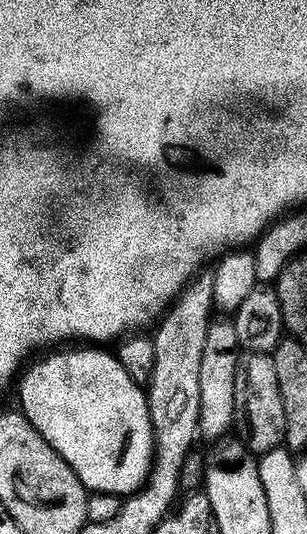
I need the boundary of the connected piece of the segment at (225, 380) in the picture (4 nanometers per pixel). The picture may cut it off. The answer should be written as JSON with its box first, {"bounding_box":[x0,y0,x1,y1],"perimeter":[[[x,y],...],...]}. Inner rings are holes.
{"bounding_box":[198,318,242,437],"perimeter":[[[216,318],[209,323],[206,330],[206,342],[202,346],[202,367],[198,369],[198,422],[201,437],[227,437],[236,419],[234,386],[236,385],[236,371],[242,359],[241,353],[238,351],[240,343],[238,334],[234,334],[231,319],[220,319],[224,320]]]}

